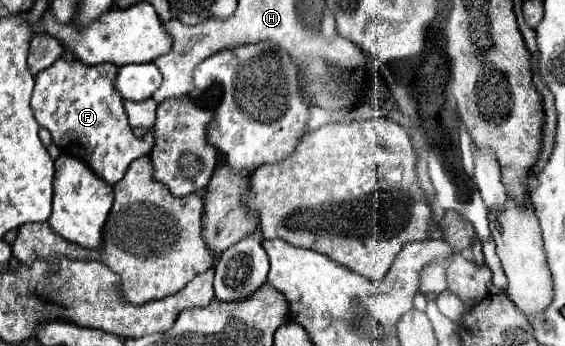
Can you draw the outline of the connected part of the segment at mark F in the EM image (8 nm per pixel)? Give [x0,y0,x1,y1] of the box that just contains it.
[30,57,154,185]

